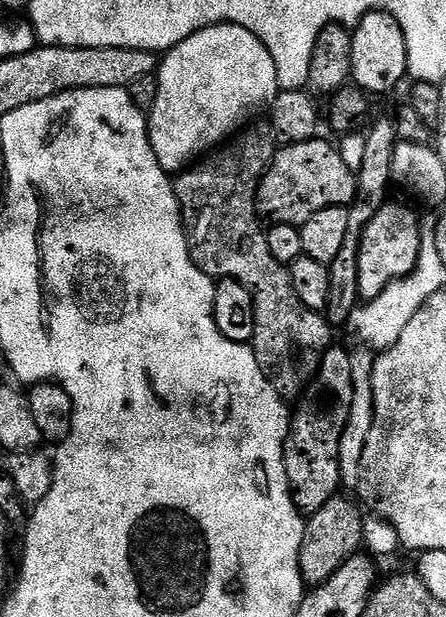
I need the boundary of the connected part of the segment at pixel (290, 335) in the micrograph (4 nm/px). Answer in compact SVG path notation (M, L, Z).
M263 121L260 127L255 127L252 131L246 131L232 138L222 149L208 154L202 161L184 170L174 180L173 186L179 202L179 212L183 214L183 229L187 232L187 244L191 250L192 261L206 275L216 280L232 279L245 285L245 289L249 289L249 297L253 297L255 314L253 346L257 361L265 377L273 385L273 389L277 389L277 393L285 401L295 401L307 391L311 380L319 371L323 352L333 343L331 339L333 328L320 312L301 305L297 289L293 289L290 270L283 267L281 261L276 261L269 250L269 241L264 224L261 222L257 200L259 182L263 180L263 174L271 168L271 163L275 160L277 140L275 131L267 121Z

